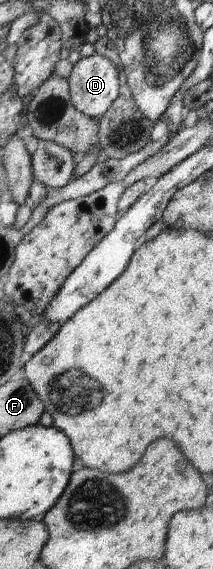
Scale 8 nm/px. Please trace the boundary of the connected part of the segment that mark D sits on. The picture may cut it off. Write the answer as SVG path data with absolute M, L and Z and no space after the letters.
M104 54L81 59L69 82L74 105L101 120L121 96L122 64Z

